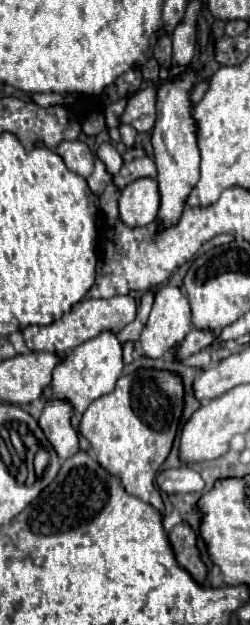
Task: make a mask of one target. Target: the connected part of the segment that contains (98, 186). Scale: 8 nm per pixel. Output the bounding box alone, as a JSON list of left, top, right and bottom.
[87,161,113,195]

